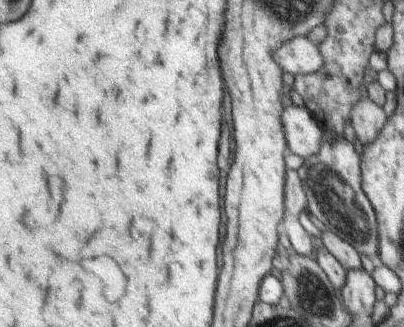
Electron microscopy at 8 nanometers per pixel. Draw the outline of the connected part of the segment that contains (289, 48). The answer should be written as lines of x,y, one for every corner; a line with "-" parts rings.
296,36
282,42
282,45
273,49
270,57
283,72
294,76
296,74
312,74
320,69
324,61
317,45
313,45
304,36

